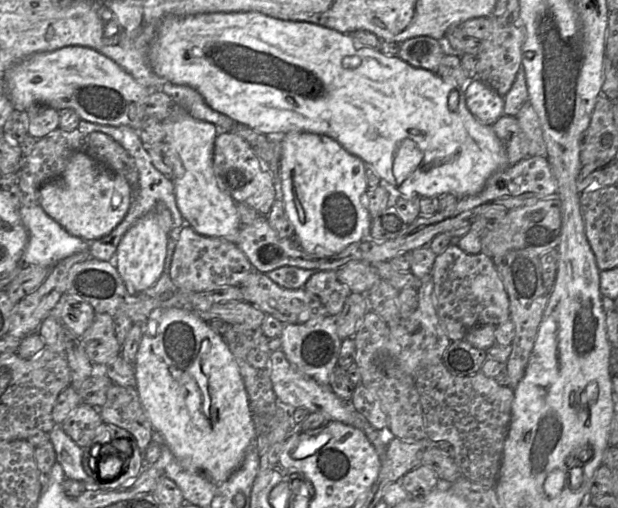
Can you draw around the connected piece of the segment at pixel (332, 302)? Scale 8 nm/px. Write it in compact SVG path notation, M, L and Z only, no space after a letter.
M320 270L307 280L303 287L307 292L316 295L327 310L328 315L336 317L351 293L350 289L341 283L333 270Z

